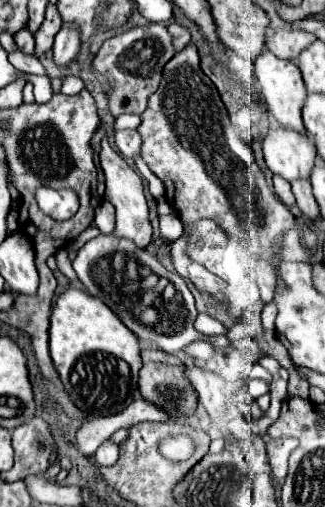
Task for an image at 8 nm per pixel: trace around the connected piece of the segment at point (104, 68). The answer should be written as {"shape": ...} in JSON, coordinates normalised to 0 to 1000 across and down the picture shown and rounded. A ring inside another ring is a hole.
{"shape":[[[458,45],[452,53],[403,53],[342,77],[329,77],[305,105],[286,112],[286,132],[335,160],[329,195],[348,231],[372,223],[434,227],[452,215],[458,191],[495,164],[495,140],[508,124],[538,108],[514,49]]]}

